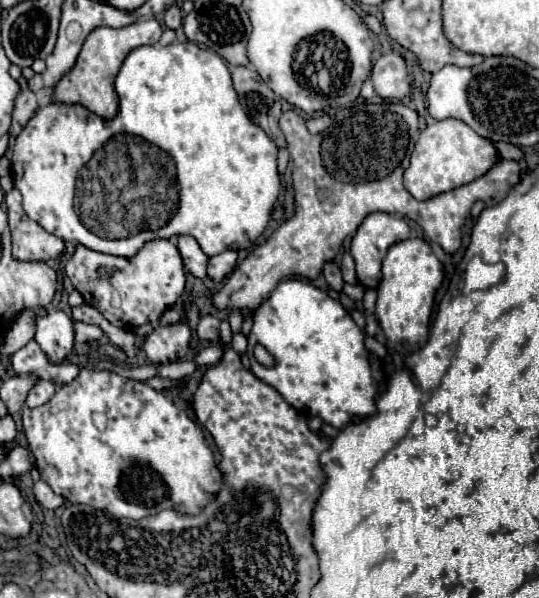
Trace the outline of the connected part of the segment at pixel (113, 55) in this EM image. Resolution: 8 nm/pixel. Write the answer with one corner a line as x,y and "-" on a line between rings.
150,17
146,21
136,21
132,25
112,29
112,27
96,27
84,41
82,51
78,55
76,65
72,67
70,73
66,73
60,83
54,87
54,97
52,101
62,101
62,103
80,103
86,109
94,111
102,119
112,119
118,113
118,95
114,91
114,79
120,71
122,61
126,55
142,45
156,45
162,35
160,23

